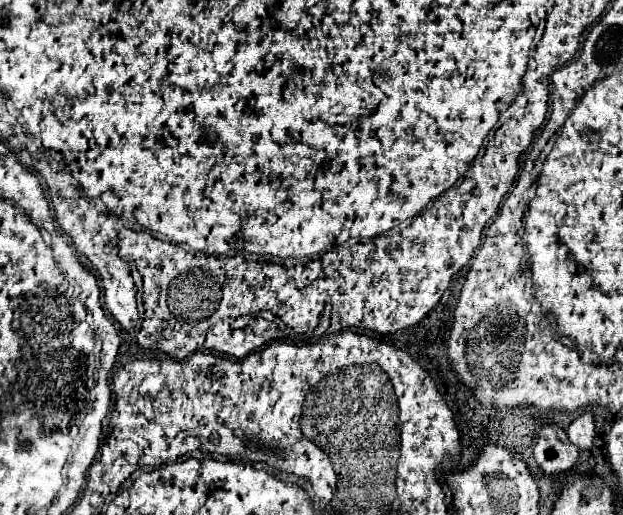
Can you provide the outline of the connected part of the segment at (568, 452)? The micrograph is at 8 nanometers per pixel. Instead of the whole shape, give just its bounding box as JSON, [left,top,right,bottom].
[533,425,579,475]

